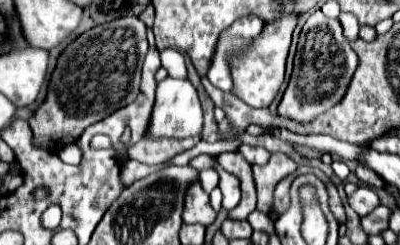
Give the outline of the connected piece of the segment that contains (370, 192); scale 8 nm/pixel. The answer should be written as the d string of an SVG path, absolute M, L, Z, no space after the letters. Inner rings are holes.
M359 186L351 196L349 196L349 204L351 208L359 214L359 216L367 216L371 210L375 210L375 206L379 206L379 198L375 194L373 188L369 186Z

